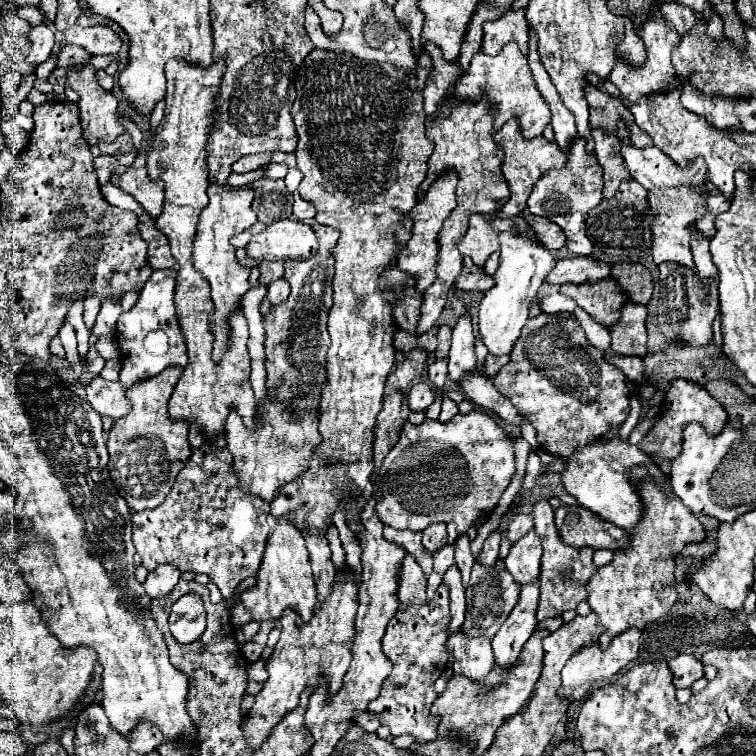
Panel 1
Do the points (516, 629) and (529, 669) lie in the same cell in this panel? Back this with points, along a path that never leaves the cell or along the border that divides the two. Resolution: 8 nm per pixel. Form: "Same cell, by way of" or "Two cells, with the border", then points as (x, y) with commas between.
Two cells, with the border (495, 664), (508, 666), (517, 663), (524, 645), (537, 629)

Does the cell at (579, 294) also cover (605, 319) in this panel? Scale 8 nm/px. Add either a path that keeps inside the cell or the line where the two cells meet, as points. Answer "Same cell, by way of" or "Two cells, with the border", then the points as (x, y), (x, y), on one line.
Same cell, by way of (592, 310)

